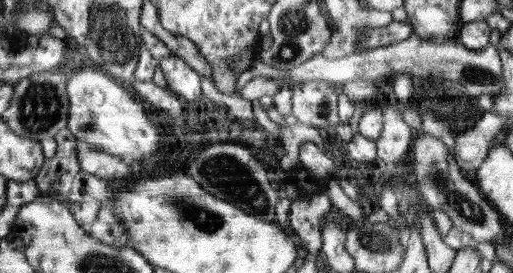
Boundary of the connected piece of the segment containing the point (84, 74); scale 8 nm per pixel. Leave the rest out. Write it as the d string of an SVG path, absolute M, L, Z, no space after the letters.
M97 67L76 68L70 73L65 70L65 75L67 76L66 93L69 97L67 127L74 133L78 142L84 141L96 145L96 150L118 156L127 164L133 160L142 161L144 157L148 157L148 152L154 153L154 150L158 148L158 138L161 136L158 136L154 124L148 120L144 108L120 86L120 81L114 82L114 78L110 78L110 75Z

